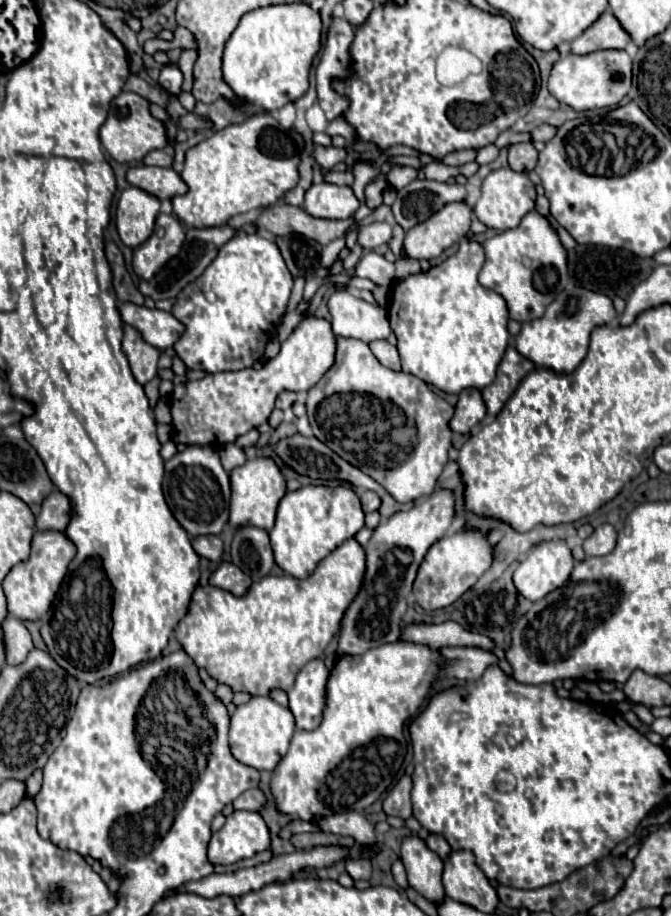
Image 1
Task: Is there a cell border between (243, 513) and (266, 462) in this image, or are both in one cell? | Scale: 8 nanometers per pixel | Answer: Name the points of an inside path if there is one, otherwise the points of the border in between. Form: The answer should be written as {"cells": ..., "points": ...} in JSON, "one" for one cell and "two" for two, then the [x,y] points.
{"cells":"one","points":[[253,488]]}

